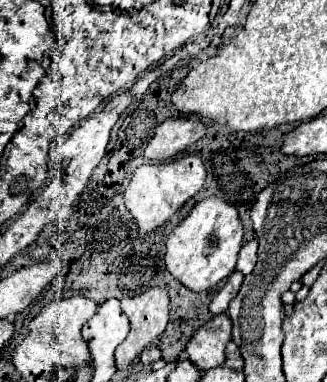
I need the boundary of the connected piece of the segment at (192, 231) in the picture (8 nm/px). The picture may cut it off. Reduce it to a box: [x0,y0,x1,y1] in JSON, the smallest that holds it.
[165,197,243,291]

